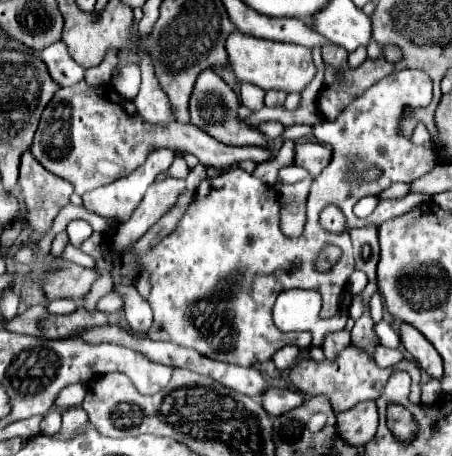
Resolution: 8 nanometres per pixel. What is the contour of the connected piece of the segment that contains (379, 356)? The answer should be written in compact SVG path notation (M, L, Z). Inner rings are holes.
M376 345L374 349L374 361L378 363L378 367L394 367L404 355L398 349L386 349L382 345Z

